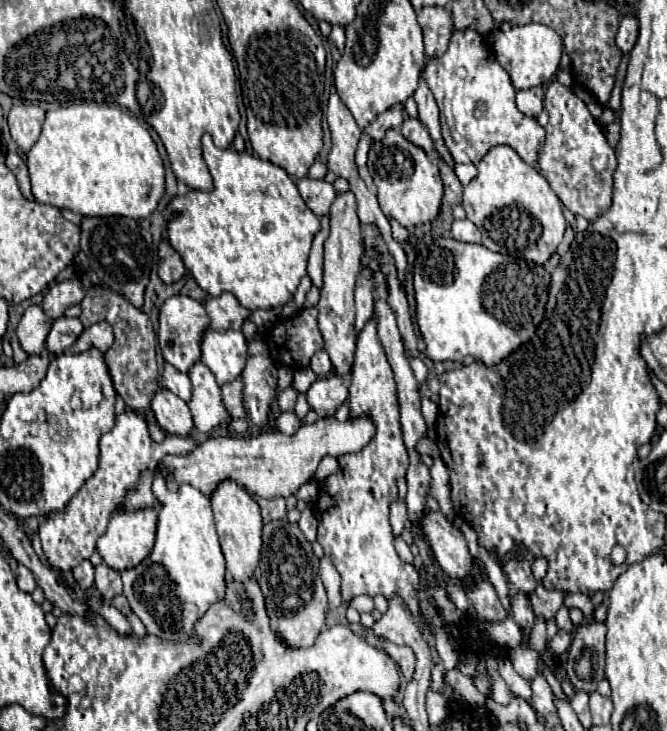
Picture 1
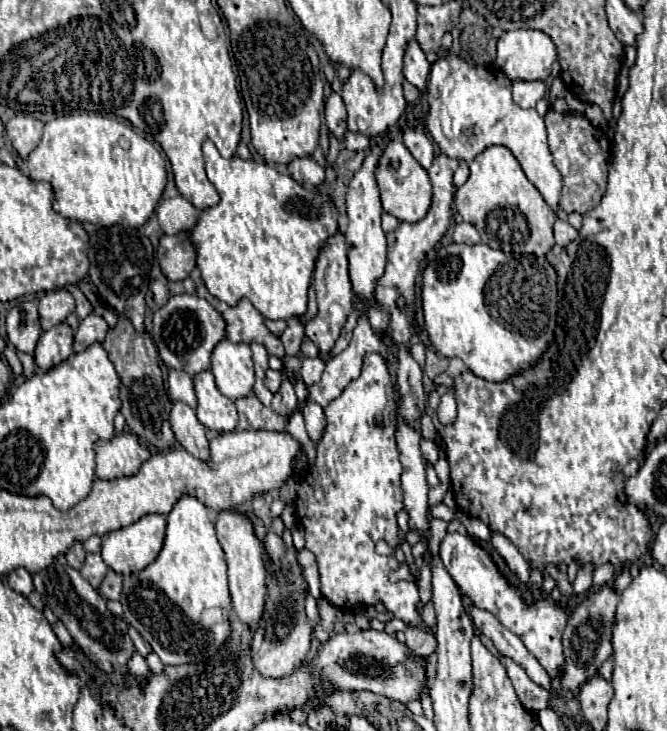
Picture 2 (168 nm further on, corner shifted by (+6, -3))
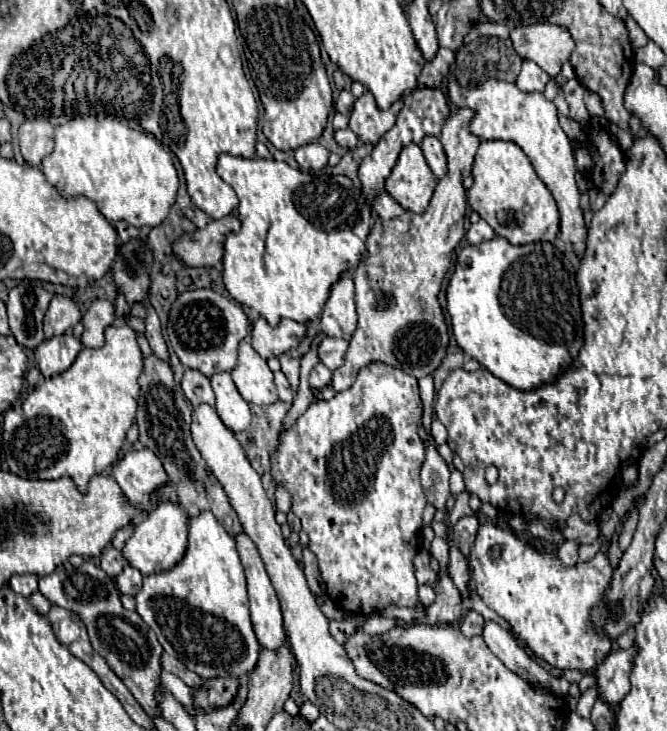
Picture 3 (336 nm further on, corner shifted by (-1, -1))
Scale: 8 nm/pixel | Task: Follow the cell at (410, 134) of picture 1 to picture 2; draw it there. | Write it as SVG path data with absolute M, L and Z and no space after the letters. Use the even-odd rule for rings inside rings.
M406 128L402 132L402 140L404 140L406 148L412 152L412 156L428 170L432 166L432 160L434 160L432 140L422 130L416 130L416 128Z

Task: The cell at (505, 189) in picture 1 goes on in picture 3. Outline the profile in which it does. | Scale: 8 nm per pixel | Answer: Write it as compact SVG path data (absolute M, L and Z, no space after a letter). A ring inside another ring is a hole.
M481 140L473 162L473 186L467 192L467 200L499 236L513 244L555 242L559 234L557 204L515 142Z

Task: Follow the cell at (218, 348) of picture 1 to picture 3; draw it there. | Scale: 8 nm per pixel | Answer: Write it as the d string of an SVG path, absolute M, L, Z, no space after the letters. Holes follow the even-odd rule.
M245 340L239 346L239 362L231 372L239 394L251 404L273 404L279 400L273 382L273 372L267 360L261 358L253 346Z

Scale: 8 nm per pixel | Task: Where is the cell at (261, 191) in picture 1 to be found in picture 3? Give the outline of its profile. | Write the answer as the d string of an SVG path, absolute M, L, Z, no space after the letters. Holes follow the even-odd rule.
M221 154L217 162L217 174L233 186L239 196L241 230L229 234L225 240L223 258L223 282L229 294L243 306L257 310L271 326L277 326L281 318L295 322L319 320L323 306L329 298L331 286L347 272L353 270L367 254L365 242L371 230L371 206L363 190L353 184L351 178L309 174L291 168L285 162L265 158L235 158Z

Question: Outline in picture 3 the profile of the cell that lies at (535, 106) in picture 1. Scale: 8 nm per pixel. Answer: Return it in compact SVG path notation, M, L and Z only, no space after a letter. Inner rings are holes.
M523 60L521 74L517 78L517 86L521 90L525 90L525 92L537 92L537 90L543 90L547 82L549 82L549 74L547 72L543 72L535 62Z

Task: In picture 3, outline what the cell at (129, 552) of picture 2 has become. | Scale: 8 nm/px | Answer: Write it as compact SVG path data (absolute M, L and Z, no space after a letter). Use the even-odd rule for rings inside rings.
M165 500L137 522L137 528L135 528L133 536L127 540L123 554L131 566L141 570L143 576L149 576L155 572L165 572L165 570L173 568L177 562L181 562L181 558L185 556L187 534L189 534L187 512L181 508L179 502Z

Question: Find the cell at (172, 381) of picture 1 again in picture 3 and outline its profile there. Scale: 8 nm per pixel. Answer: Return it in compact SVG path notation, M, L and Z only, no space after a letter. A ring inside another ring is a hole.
M187 368L185 370L185 376L181 380L181 388L187 396L187 400L193 404L193 406L199 406L199 404L209 404L209 406L215 406L215 394L213 394L213 388L211 388L211 382L205 374L201 374L199 370L191 370Z

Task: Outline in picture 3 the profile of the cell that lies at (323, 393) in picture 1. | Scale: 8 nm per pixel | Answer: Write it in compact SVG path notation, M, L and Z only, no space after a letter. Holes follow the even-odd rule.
M457 108L451 112L449 120L443 126L443 134L439 140L441 140L445 154L447 154L449 172L443 180L439 180L427 210L419 216L415 216L415 212L407 210L403 216L393 218L393 220L375 218L373 230L371 230L369 240L367 240L367 254L365 254L363 262L357 266L357 270L353 272L359 326L349 340L349 348L345 352L343 364L333 372L333 388L337 392L347 390L355 382L357 372L363 366L367 366L369 362L391 364L393 368L399 368L405 374L419 380L423 376L433 374L441 366L441 362L447 354L451 334L449 334L449 326L445 322L443 308L441 308L437 296L443 288L445 274L451 266L451 256L465 236L467 194L463 188L463 174L471 174L471 164L473 164L475 152L479 148L479 138L467 130L467 124L473 120L473 116L475 116L473 110Z

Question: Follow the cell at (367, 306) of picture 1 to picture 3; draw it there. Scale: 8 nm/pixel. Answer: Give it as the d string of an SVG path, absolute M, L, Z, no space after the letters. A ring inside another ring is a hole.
M323 338L321 344L317 346L317 352L319 352L319 360L329 368L329 370L335 370L341 366L343 362L343 356L345 356L345 350L347 350L347 340L343 338Z

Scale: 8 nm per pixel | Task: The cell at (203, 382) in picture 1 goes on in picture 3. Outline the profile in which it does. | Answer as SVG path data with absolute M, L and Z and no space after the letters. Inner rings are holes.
M229 372L215 374L211 378L211 386L217 396L215 410L223 420L223 424L233 432L245 430L251 422L251 410L249 410L249 404L241 398L239 390L235 388L231 374Z

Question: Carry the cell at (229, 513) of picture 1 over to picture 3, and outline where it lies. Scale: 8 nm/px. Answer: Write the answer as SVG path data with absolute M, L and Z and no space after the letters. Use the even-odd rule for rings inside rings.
M237 534L235 538L237 542L237 552L241 556L241 564L245 568L245 576L247 576L247 590L249 590L249 604L251 604L251 622L253 622L253 630L259 638L259 644L267 650L279 650L285 642L287 642L287 634L283 628L283 616L281 616L281 608L279 608L279 600L275 594L275 588L269 580L269 574L265 570L265 564L257 552L257 546L249 540L247 534Z

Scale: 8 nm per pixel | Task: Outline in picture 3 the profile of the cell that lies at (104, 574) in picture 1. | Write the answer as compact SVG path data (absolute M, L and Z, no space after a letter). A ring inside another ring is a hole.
M125 566L125 570L117 576L117 586L119 586L121 594L137 596L137 592L143 586L143 574L133 566Z

